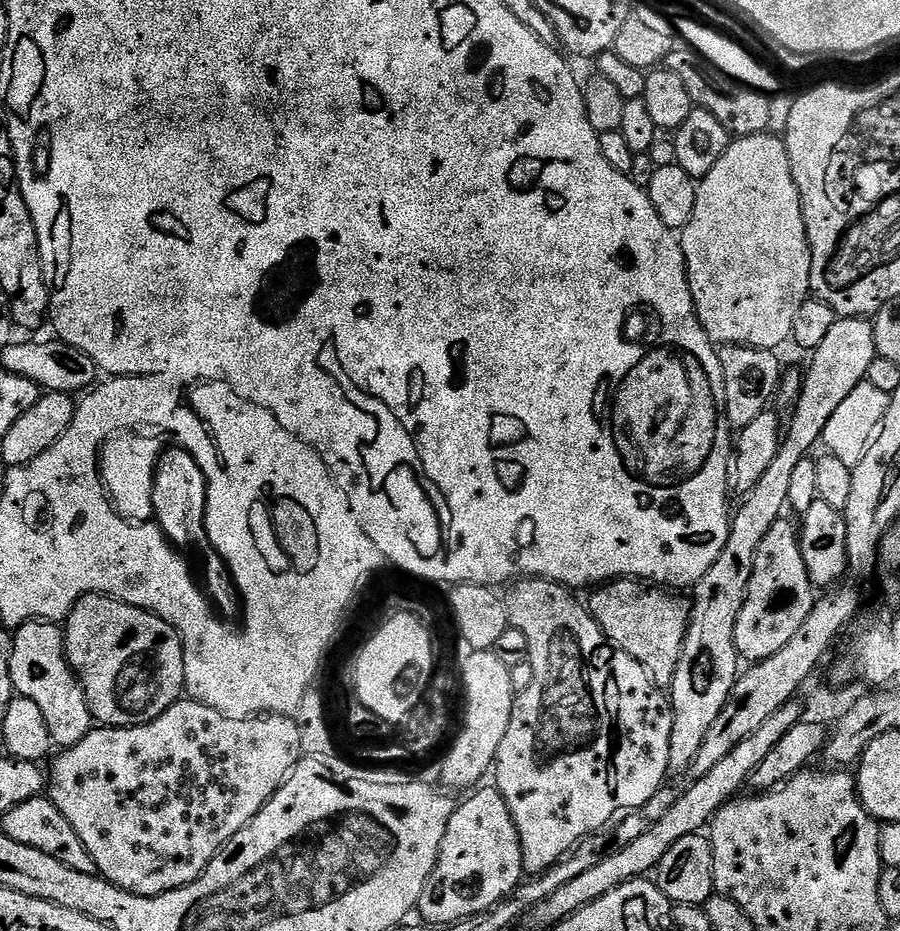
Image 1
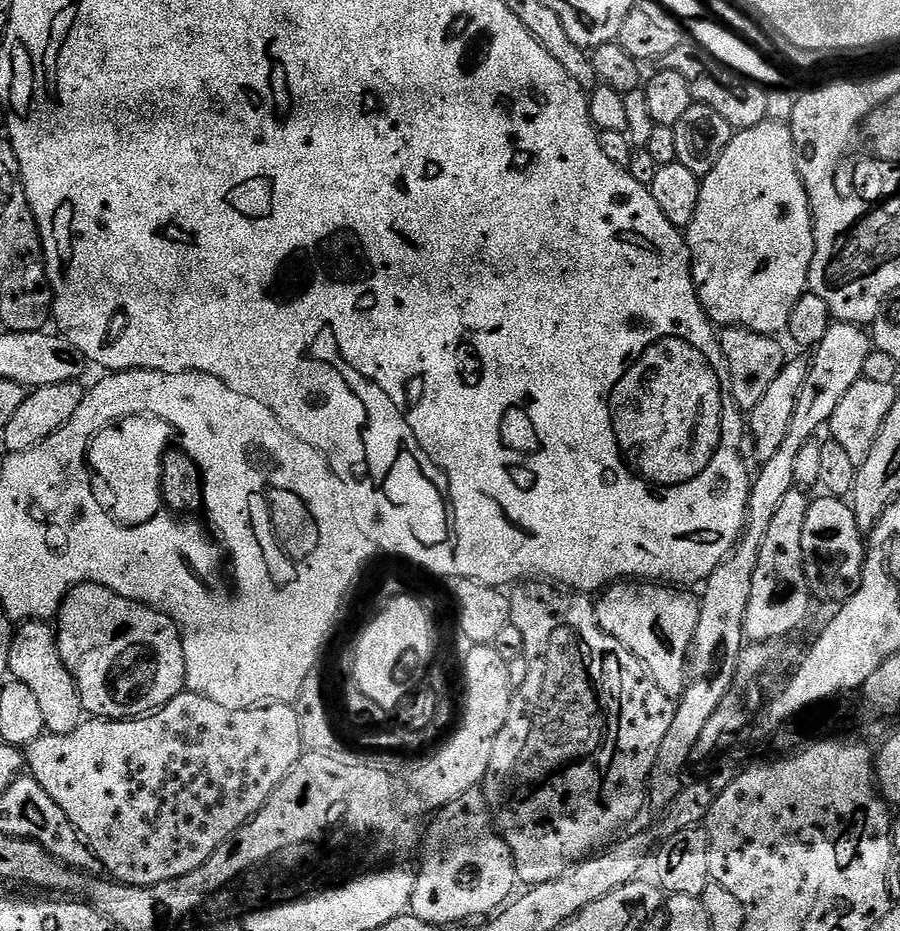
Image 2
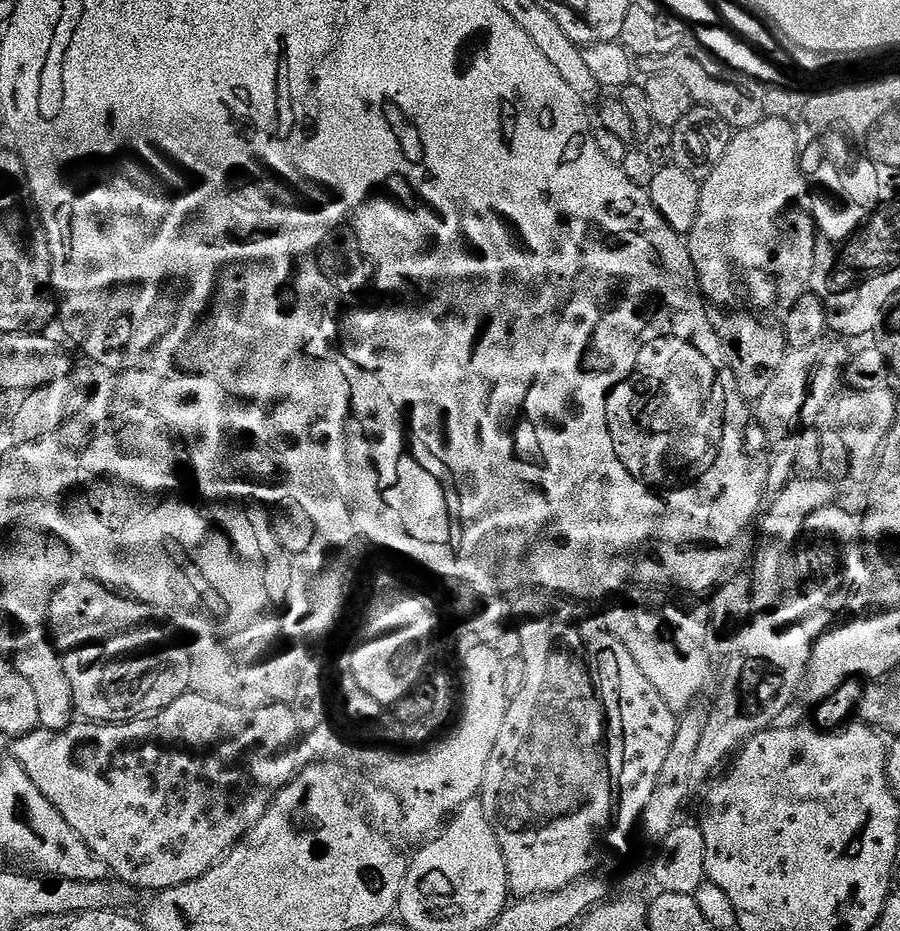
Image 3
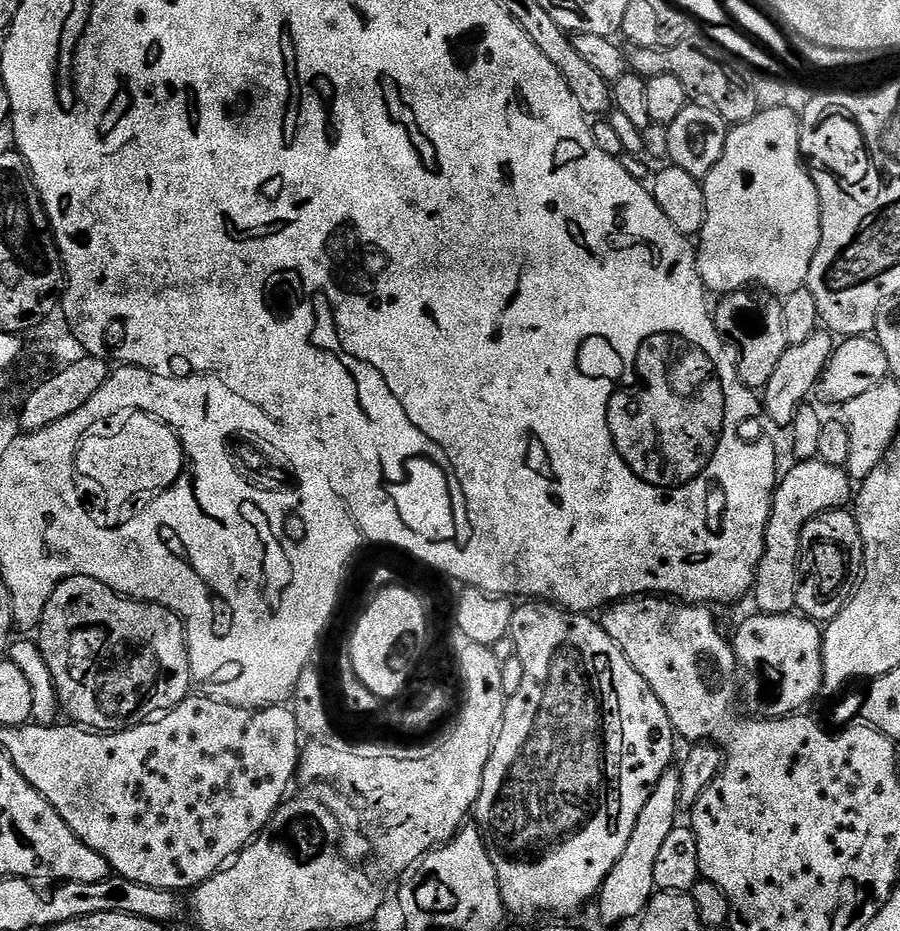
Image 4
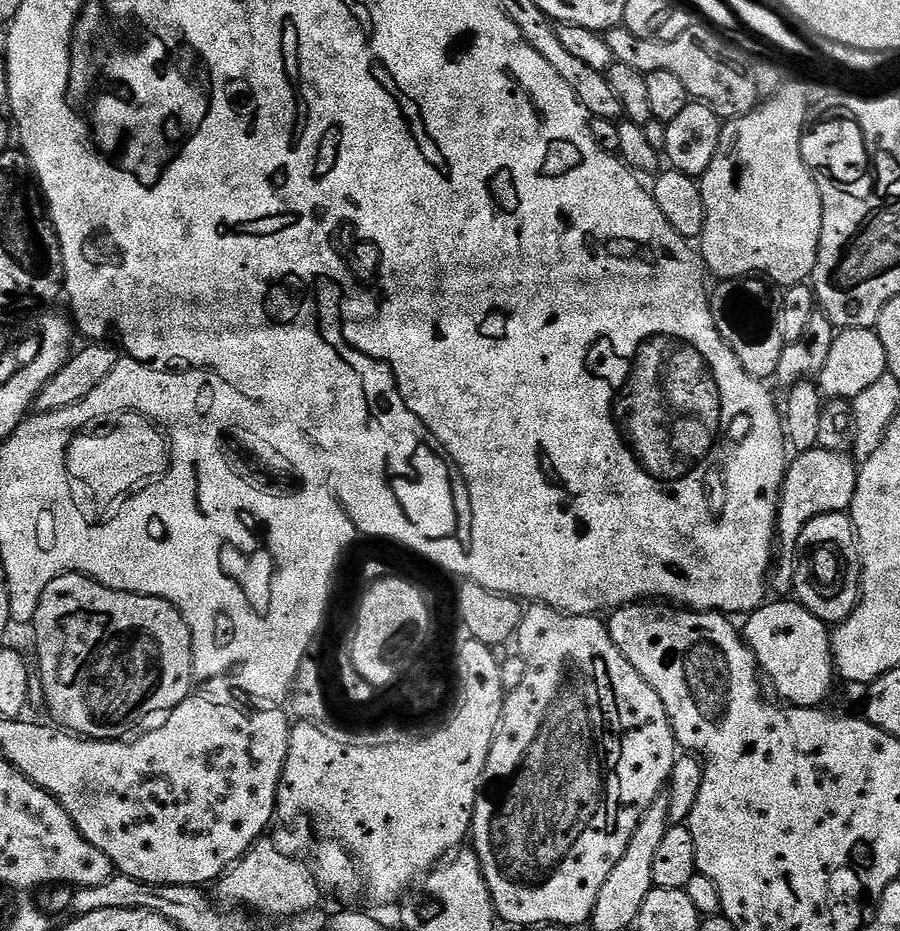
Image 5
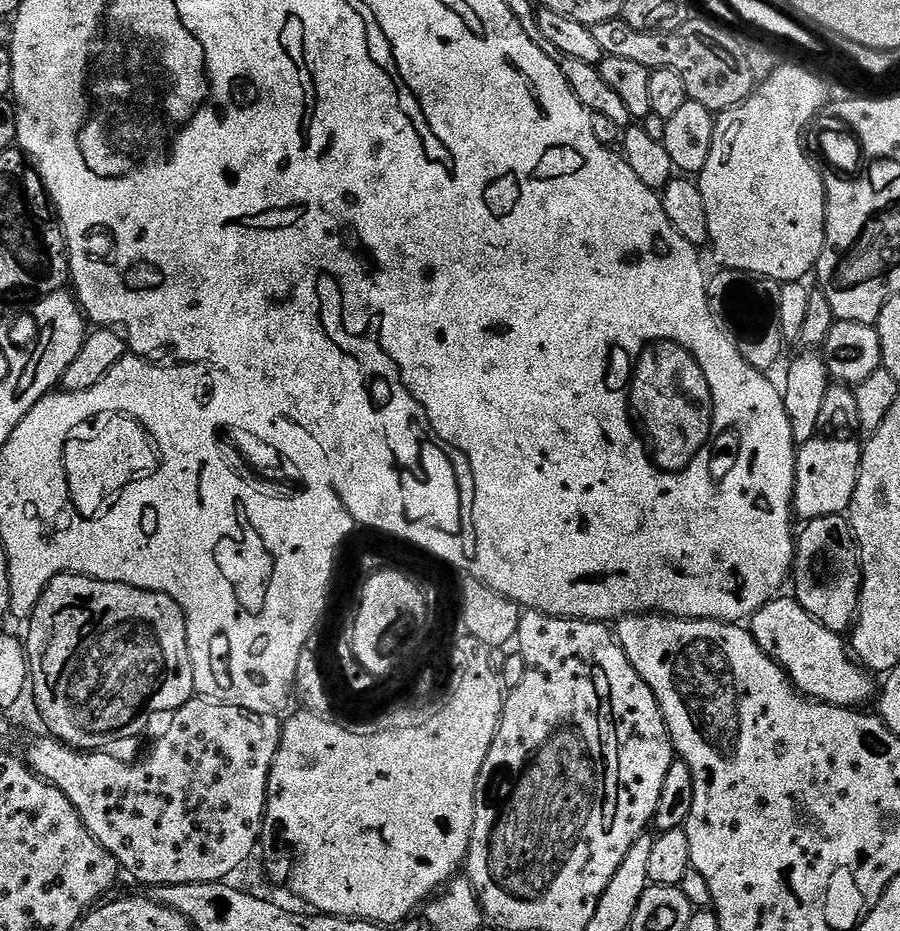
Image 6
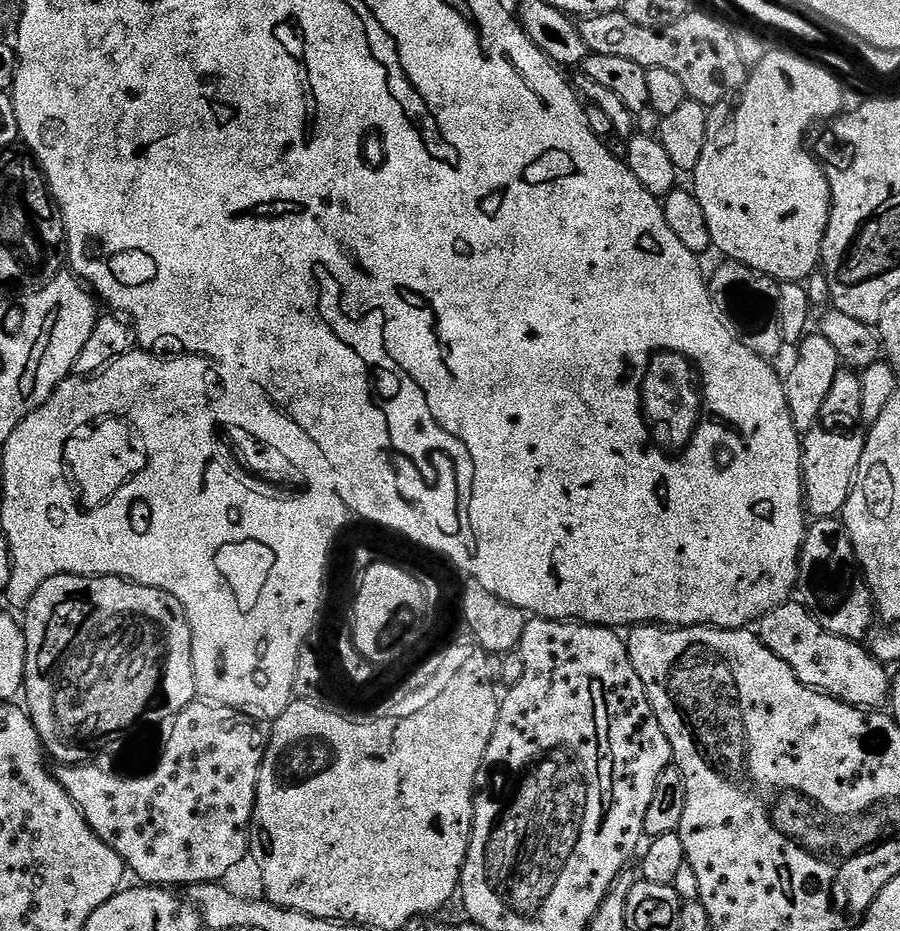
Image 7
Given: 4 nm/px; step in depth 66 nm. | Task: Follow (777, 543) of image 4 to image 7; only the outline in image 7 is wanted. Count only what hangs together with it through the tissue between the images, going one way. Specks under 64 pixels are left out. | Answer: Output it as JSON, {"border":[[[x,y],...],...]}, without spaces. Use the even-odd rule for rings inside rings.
{"border":[[[823,426],[813,428],[803,437],[800,465],[804,479],[804,506],[809,517],[836,518],[843,513],[852,483],[856,481],[856,471],[862,462],[863,449],[863,439],[855,440]]]}

